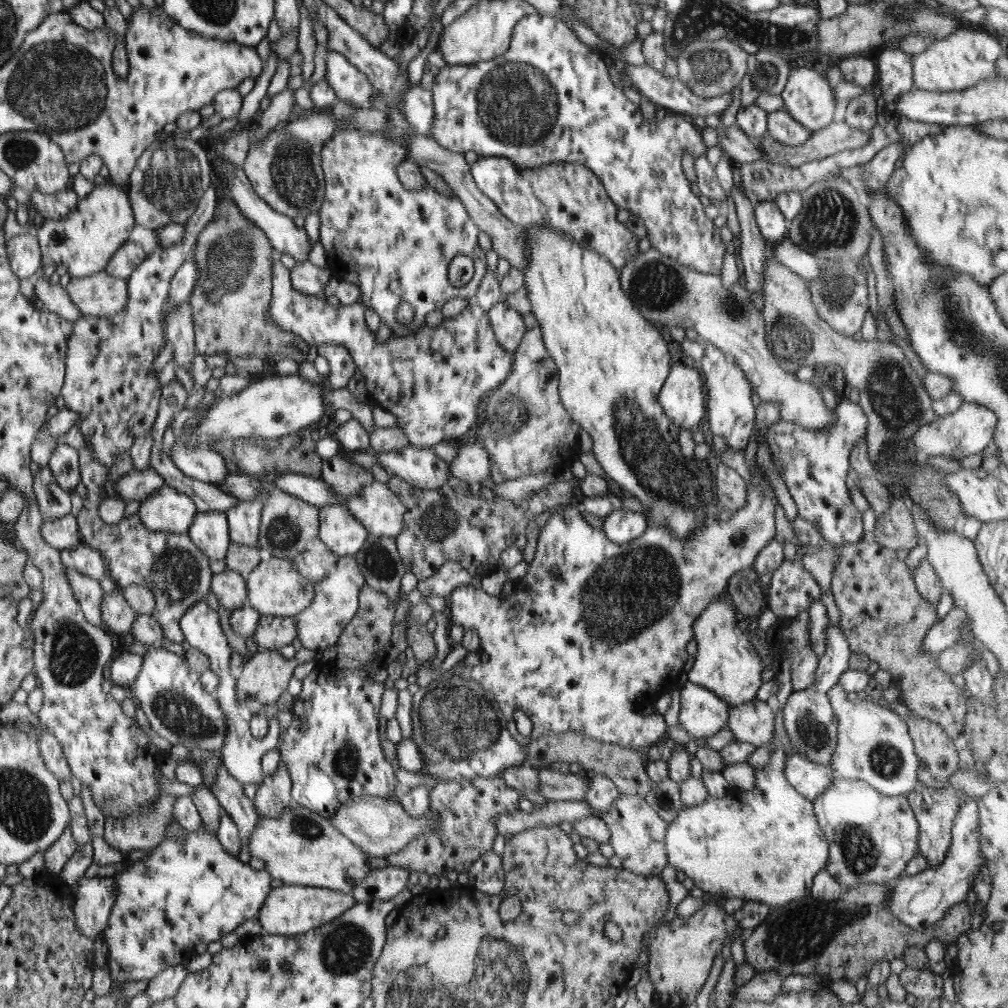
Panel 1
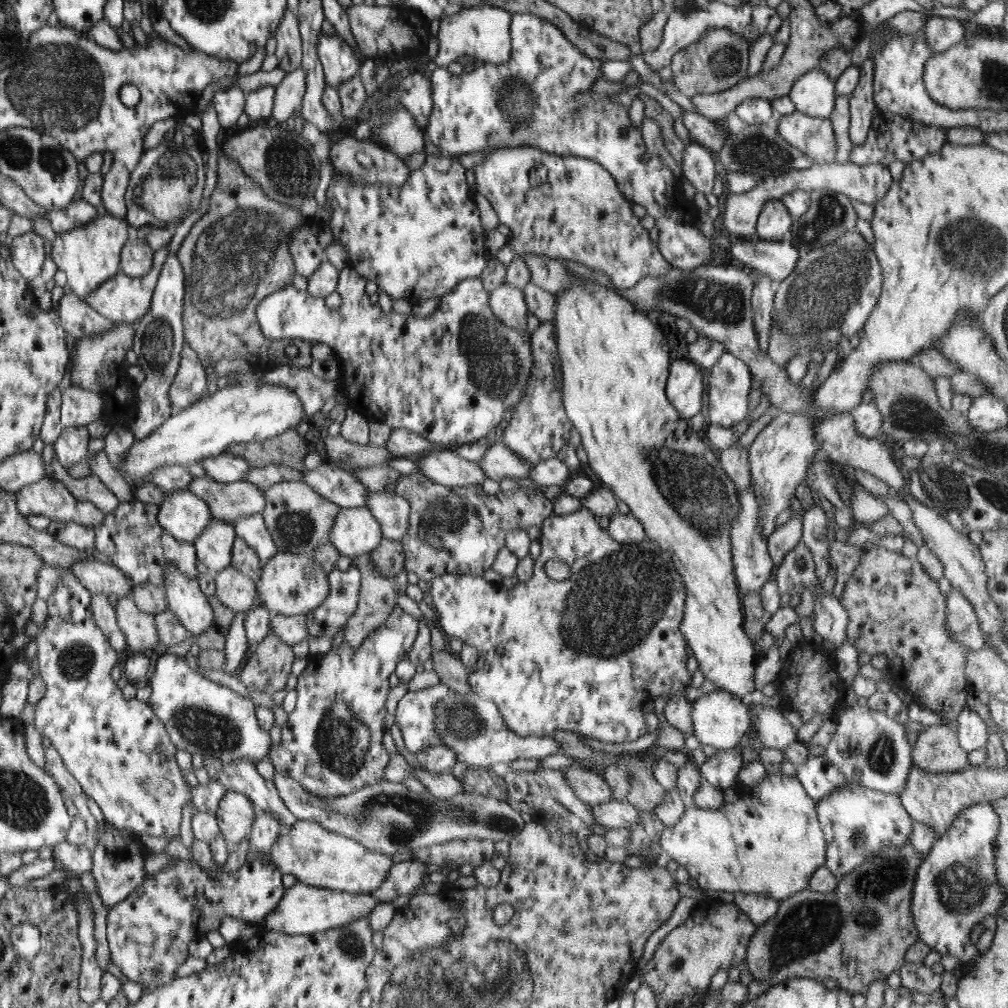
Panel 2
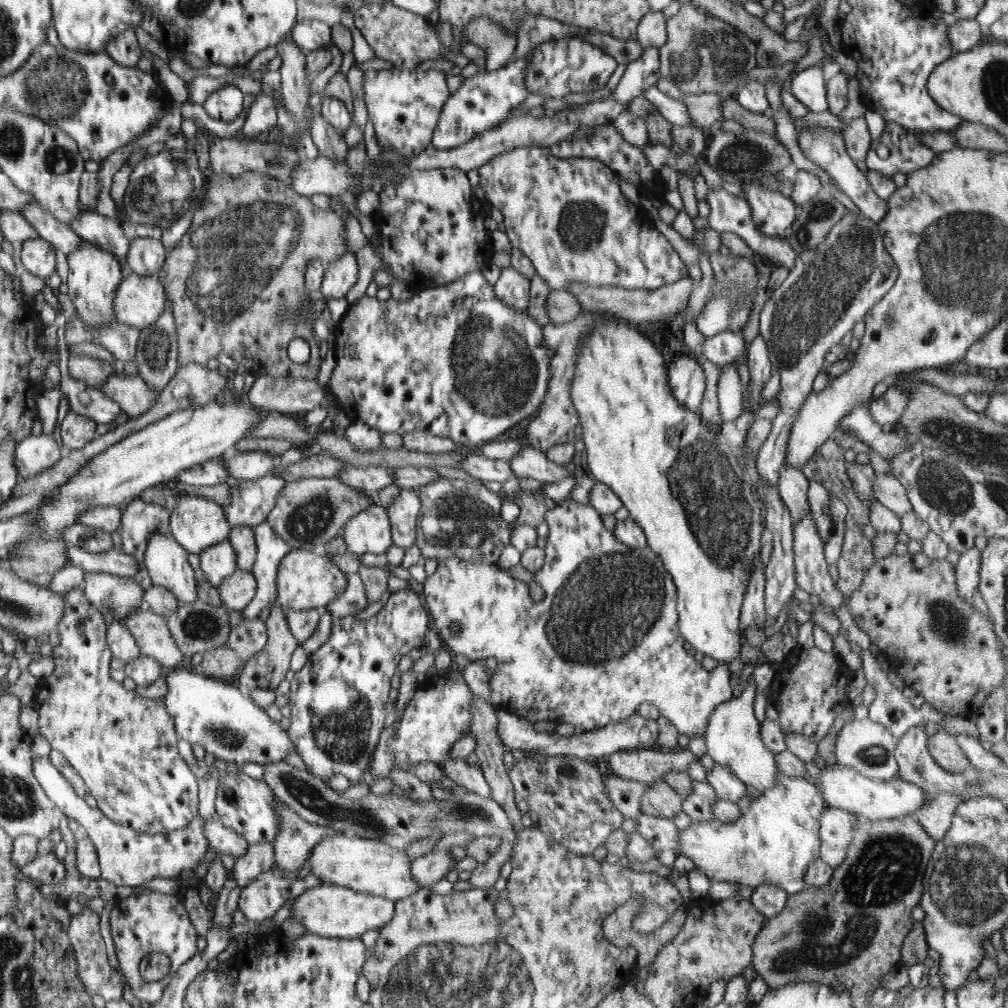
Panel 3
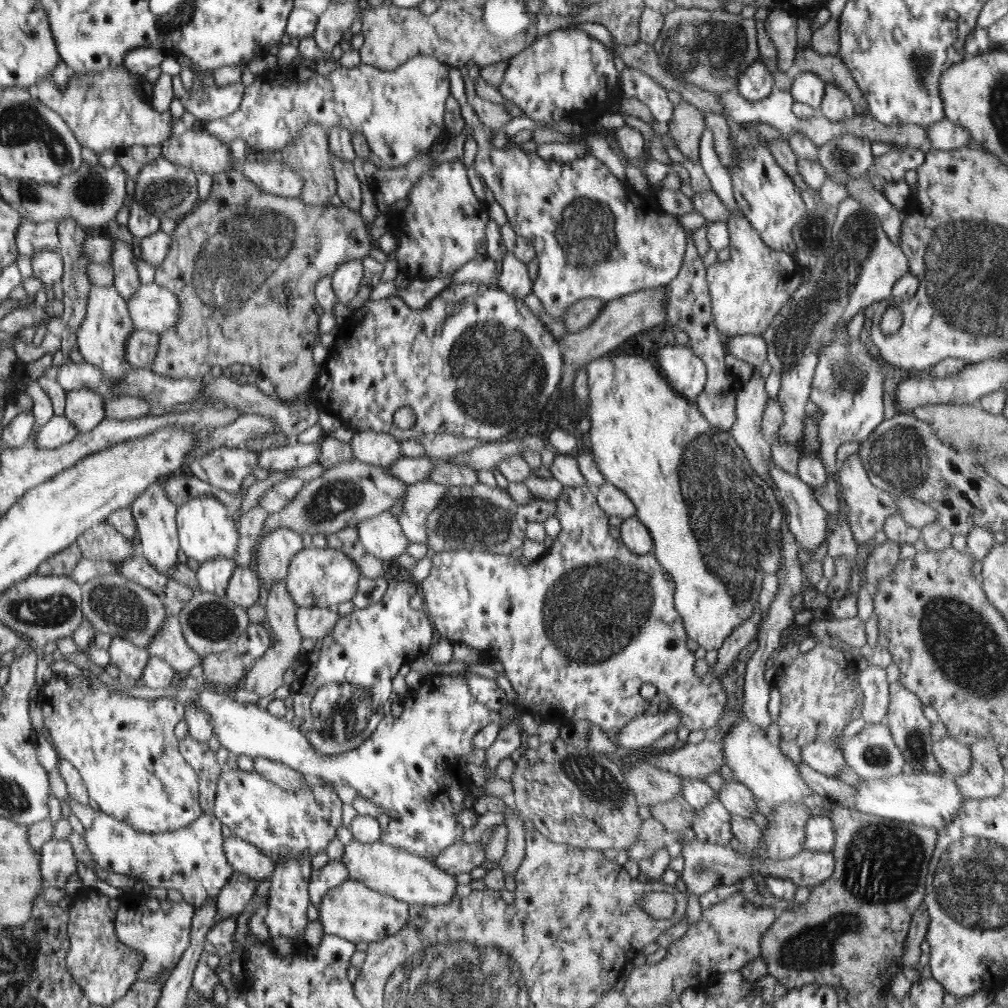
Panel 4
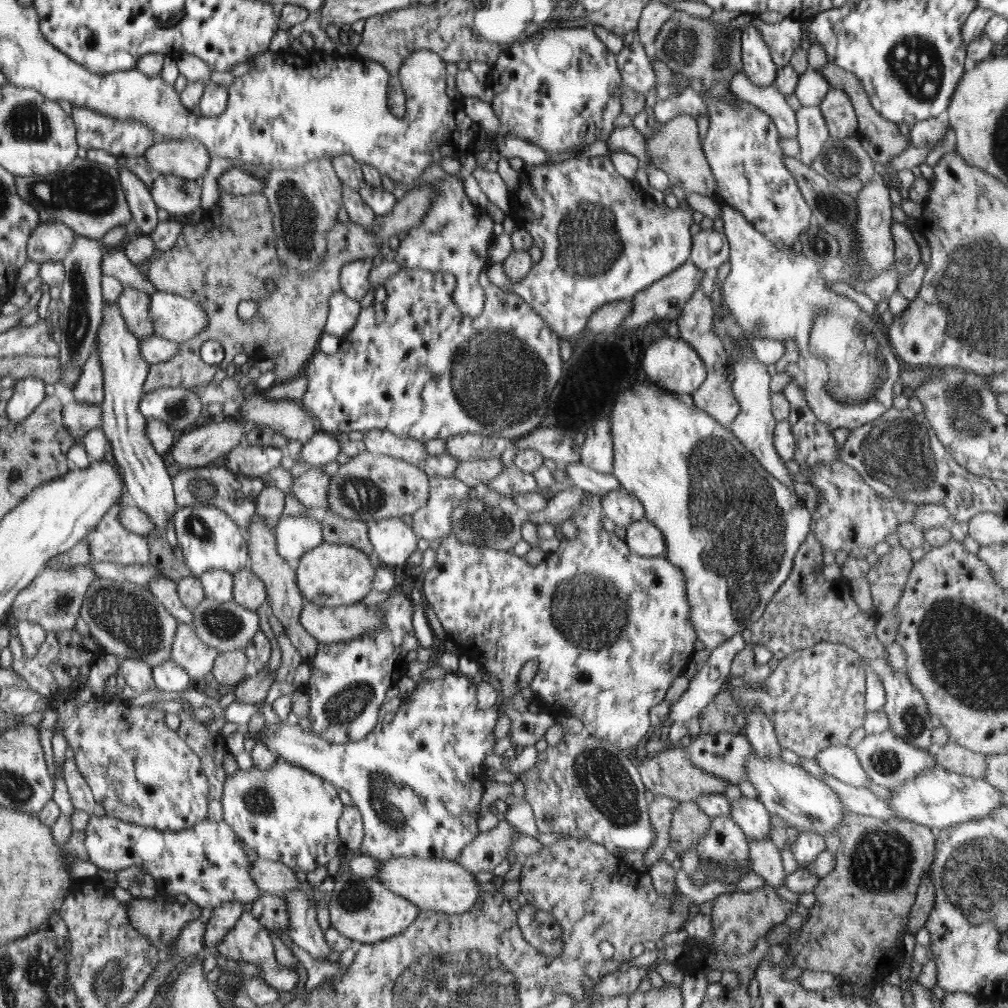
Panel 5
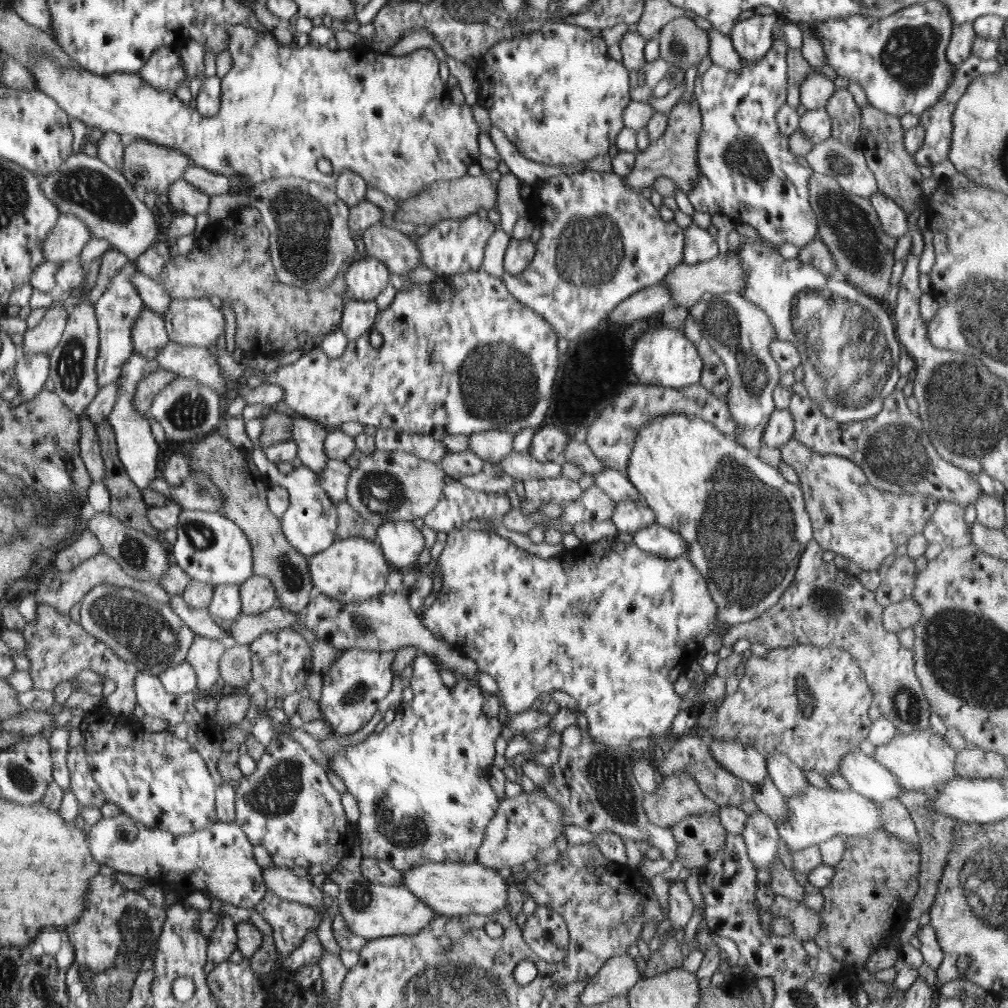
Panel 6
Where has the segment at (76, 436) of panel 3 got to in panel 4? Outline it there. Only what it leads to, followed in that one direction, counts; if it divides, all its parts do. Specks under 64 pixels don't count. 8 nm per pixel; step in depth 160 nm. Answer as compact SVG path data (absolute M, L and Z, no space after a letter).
M86 387L65 391L65 397L64 416L70 420L74 428L79 430L79 434L92 430L106 418L105 398L100 393Z

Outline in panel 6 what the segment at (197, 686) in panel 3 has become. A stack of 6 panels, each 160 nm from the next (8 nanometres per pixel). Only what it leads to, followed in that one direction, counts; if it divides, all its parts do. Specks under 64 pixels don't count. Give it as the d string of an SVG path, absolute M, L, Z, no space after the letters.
M418 653L411 662L412 677L410 684L413 692L413 698L408 702L401 702L399 710L395 711L395 719L387 724L381 733L372 733L365 741L359 745L343 746L335 757L329 758L328 766L323 765L328 771L333 771L338 775L346 785L347 792L356 800L359 810L359 828L361 838L361 853L363 858L372 858L378 862L387 862L401 873L416 868L424 863L457 862L474 863L477 860L477 850L484 841L484 832L490 823L490 820L496 815L499 807L498 798L492 792L490 786L489 770L494 765L494 758L497 755L494 742L498 736L507 735L504 729L504 720L502 716L488 716L484 712L483 703L486 699L478 683L469 679L456 681L452 687L446 687L440 677L440 667L425 653Z

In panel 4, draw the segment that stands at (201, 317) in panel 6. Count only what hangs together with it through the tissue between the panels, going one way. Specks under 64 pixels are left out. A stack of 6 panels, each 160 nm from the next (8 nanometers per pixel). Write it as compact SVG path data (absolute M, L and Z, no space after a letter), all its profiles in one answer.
M140 284L134 297L127 302L134 329L147 330L156 336L176 327L183 308L179 298L162 285Z

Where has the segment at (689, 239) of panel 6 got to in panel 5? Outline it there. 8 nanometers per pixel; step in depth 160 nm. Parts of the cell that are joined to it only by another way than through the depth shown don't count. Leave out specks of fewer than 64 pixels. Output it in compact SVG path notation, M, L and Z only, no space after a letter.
M702 229L691 237L690 262L702 272L714 272L729 260L727 236L712 229Z

